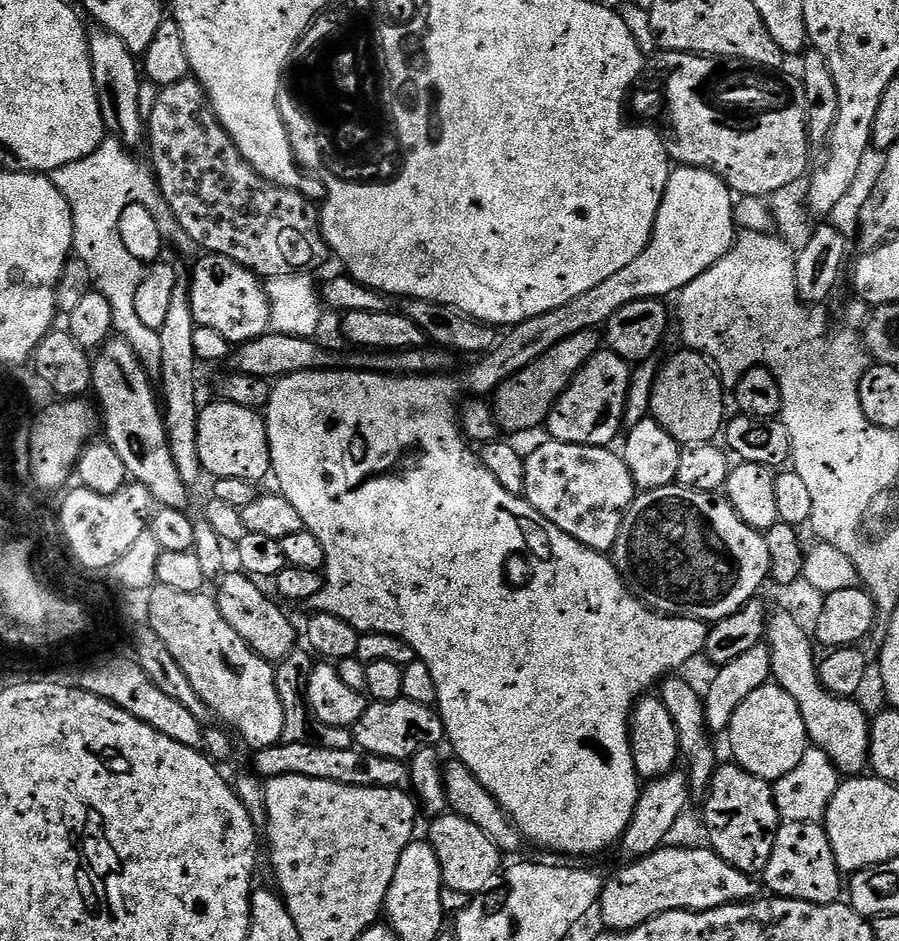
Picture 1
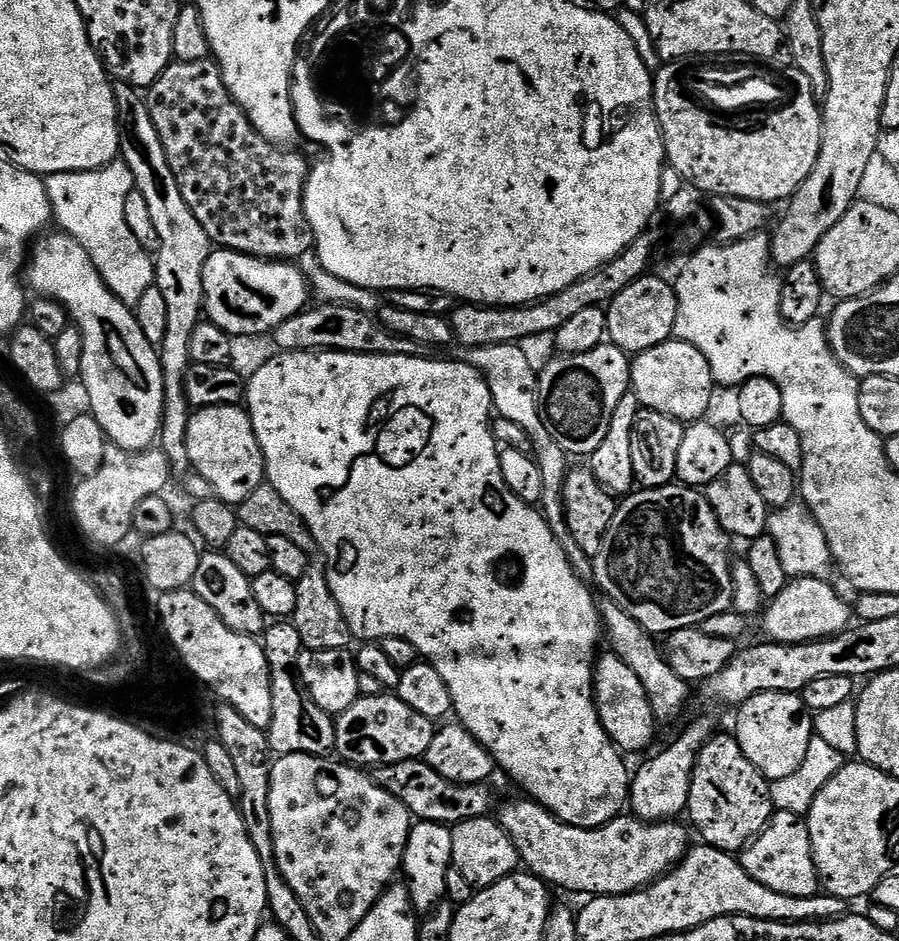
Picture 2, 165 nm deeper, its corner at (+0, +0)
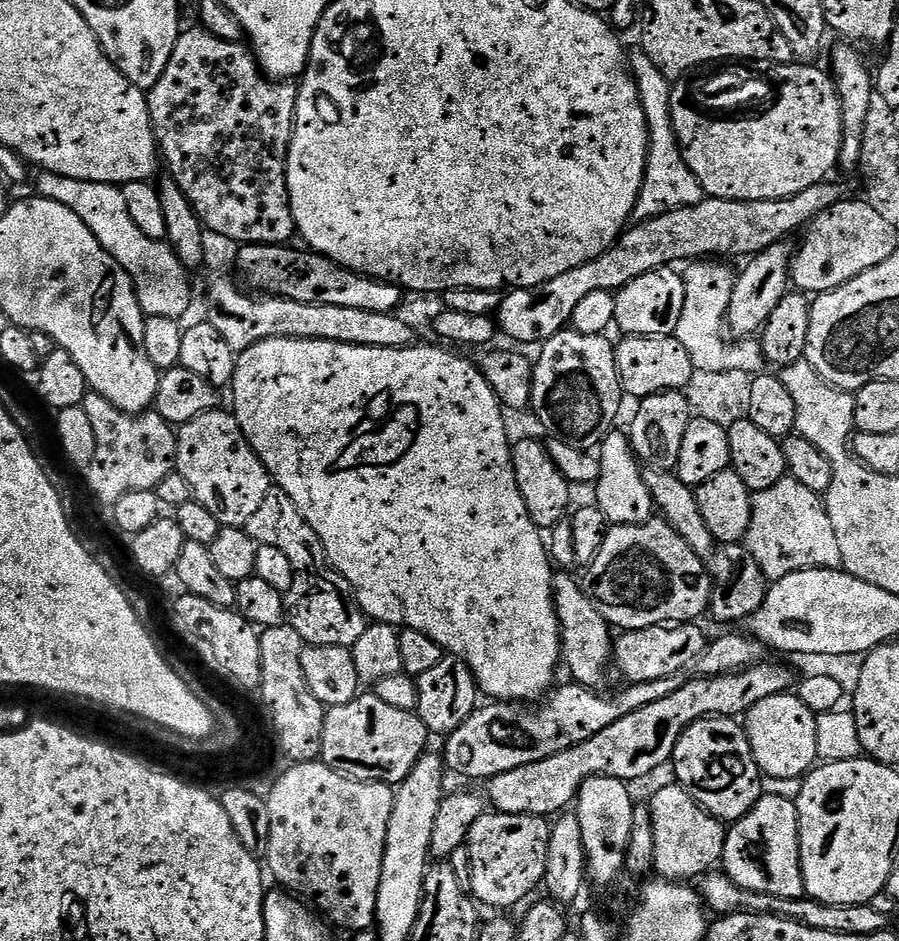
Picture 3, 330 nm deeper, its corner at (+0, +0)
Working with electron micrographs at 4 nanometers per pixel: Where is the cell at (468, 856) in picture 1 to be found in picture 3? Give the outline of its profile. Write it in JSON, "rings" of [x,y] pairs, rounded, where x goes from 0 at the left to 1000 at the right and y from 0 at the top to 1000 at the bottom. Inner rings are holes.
{"rings":[[[547,861],[532,869],[527,878],[523,878],[518,894],[523,908],[524,951],[543,965],[582,962],[588,955],[586,952],[604,940],[613,885],[611,872],[604,867],[563,865]]]}

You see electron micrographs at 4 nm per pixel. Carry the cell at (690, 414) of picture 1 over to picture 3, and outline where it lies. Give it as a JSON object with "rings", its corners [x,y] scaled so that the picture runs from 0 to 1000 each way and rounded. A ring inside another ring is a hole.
{"rings":[[[751,355],[745,357],[694,357],[691,362],[691,366],[684,367],[685,392],[695,422],[715,423],[733,417],[755,417],[764,412],[772,392],[768,385],[768,376],[763,376],[763,368],[759,368],[759,363],[754,363]]]}

